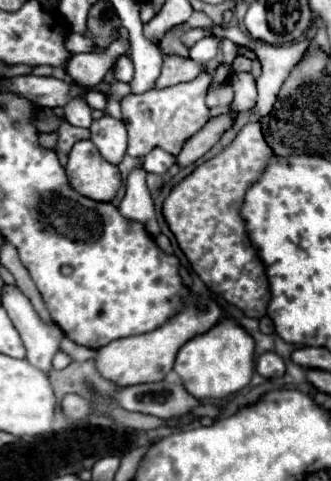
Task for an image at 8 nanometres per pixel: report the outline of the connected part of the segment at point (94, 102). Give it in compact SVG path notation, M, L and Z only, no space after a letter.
M85 89L83 99L91 107L91 111L107 111L107 97L97 89Z

